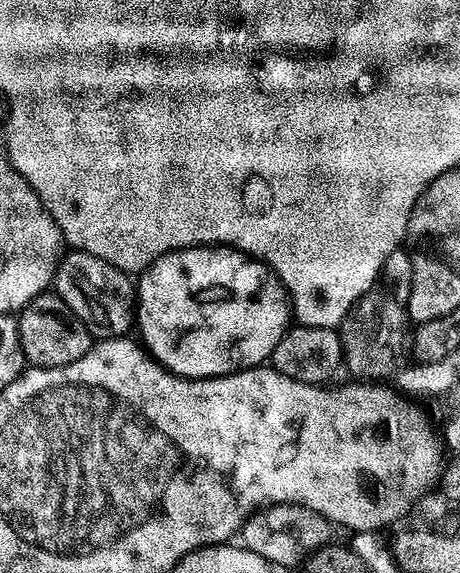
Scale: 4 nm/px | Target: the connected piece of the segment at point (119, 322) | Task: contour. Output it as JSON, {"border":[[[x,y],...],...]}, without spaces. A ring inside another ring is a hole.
{"border":[[[71,250],[68,253],[60,259],[55,272],[55,295],[69,306],[71,313],[91,331],[92,337],[100,340],[126,337],[135,324],[137,288],[132,277],[88,252]]]}

